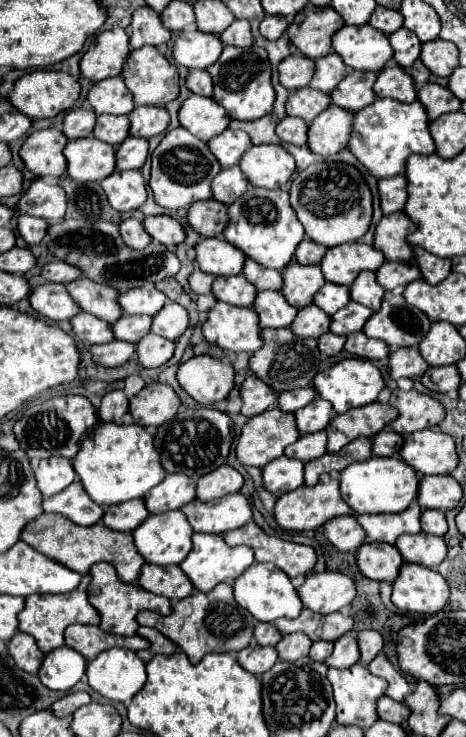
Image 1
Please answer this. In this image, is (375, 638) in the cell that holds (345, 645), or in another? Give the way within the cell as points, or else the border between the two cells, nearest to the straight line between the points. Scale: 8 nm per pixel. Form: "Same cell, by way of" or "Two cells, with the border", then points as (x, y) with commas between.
Two cells, with the border (355, 631), (357, 647), (359, 648), (360, 662)

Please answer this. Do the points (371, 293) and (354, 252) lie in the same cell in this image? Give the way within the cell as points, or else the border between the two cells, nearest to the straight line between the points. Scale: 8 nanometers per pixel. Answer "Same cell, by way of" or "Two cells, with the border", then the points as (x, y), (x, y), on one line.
Two cells, with the border (349, 289), (350, 286), (352, 286), (353, 281), (356, 280), (356, 278), (358, 277), (358, 274), (360, 274), (360, 272), (372, 271), (376, 273)

